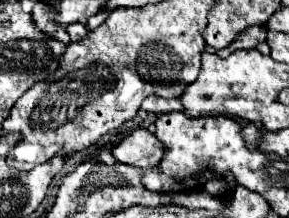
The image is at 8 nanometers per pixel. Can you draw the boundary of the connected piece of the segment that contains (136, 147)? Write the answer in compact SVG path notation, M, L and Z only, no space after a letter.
M136 129L128 137L124 137L122 143L112 147L112 155L114 159L118 159L118 163L146 169L146 167L154 167L160 163L162 145L146 129Z

